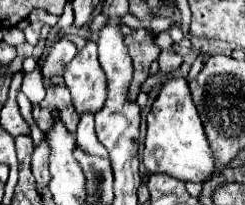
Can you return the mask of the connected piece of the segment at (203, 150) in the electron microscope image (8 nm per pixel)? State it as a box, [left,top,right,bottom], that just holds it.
[143,77,217,183]

